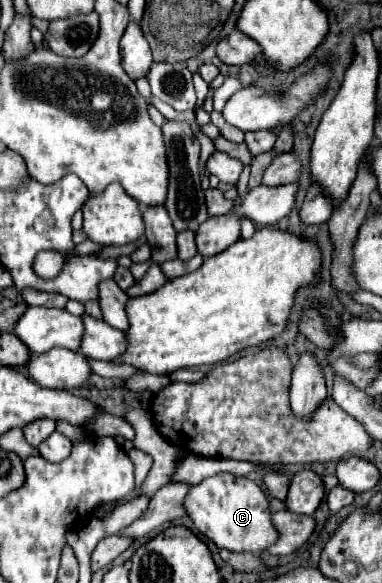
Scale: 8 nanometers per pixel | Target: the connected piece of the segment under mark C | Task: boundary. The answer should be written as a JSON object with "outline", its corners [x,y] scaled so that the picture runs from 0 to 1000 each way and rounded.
{"outline":[[[607,813],[550,816],[497,837],[482,868],[518,913],[555,926],[571,940],[592,940],[602,947],[686,950],[723,930],[723,923],[733,923],[712,899],[702,851],[654,820]]]}

